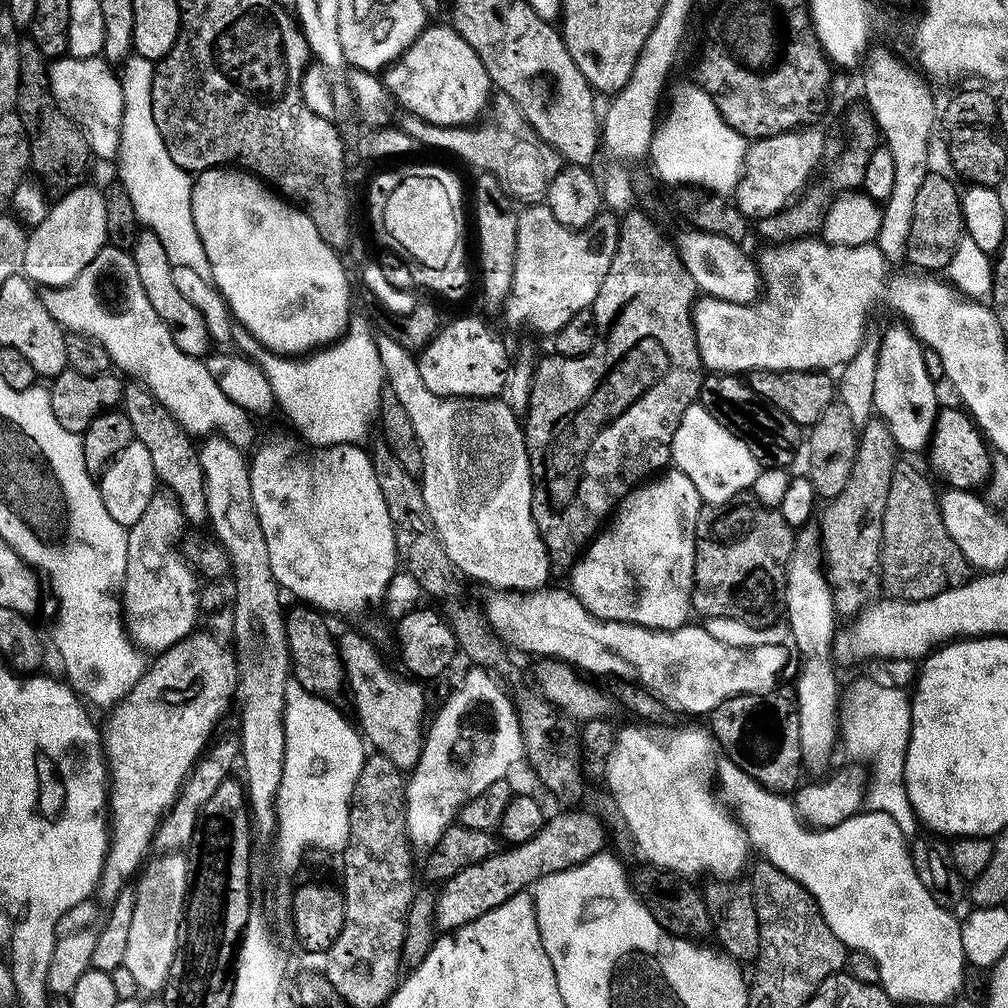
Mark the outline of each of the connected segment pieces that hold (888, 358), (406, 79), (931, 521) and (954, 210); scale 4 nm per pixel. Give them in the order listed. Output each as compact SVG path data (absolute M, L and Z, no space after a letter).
M900 324L886 329L884 336L879 337L878 374L874 374L872 406L875 415L886 422L901 453L923 453L932 443L932 431L936 425L936 384L924 361L924 345L913 336L911 327Z
M432 22L412 45L382 73L389 97L405 109L405 113L438 126L471 126L484 115L494 85L482 58L447 23Z
M904 462L897 463L896 473L894 478L890 478L890 495L886 498L886 514L882 518L882 542L880 543L880 583L883 591L889 597L898 600L924 600L928 596L936 596L939 592L945 592L950 585L955 586L964 583L969 579L970 567L964 558L962 552L954 544L953 538L946 532L943 526L942 514L940 513L940 505L938 503L938 492L932 489L932 484L915 468L912 464L904 464Z
M929 171L928 177L918 190L918 198L914 198L914 222L910 222L910 238L906 242L906 260L916 270L928 274L936 274L940 268L947 269L950 258L954 258L954 250L961 236L965 235L964 215L960 205L960 192L942 173Z

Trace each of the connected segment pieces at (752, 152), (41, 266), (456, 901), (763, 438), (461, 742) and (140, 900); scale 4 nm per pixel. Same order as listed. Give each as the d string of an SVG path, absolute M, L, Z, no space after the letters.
M805 126L796 129L795 132L783 132L777 136L765 136L763 140L755 140L748 147L745 154L743 176L740 184L734 191L734 199L740 207L740 212L744 216L759 218L762 216L776 216L783 212L789 204L793 203L809 187L812 175L816 172L816 167L825 159L824 156L824 136L816 129L816 126Z
M88 187L75 188L59 197L49 207L44 221L28 232L22 272L33 284L48 288L72 284L108 244L104 193L99 187Z
M580 810L562 811L566 812L560 812L557 816L549 815L545 819L542 830L538 830L538 834L534 838L521 844L505 847L505 852L493 851L492 855L487 856L482 862L474 862L474 866L466 866L466 870L458 870L458 874L454 874L454 878L443 881L439 885L440 890L438 889L435 893L435 927L444 934L455 933L457 928L482 918L482 914L502 906L502 902L514 898L519 892L531 889L543 876L572 868L575 864L584 864L591 856L597 856L599 852L605 851L604 824L594 813L576 812Z
M708 374L705 375L698 402L734 438L746 442L746 450L754 454L754 458L760 463L761 469L779 468L786 466L796 456L796 451L802 448L802 428L795 424L782 410L778 410L772 404L767 404L758 393L736 374Z
M472 666L467 670L460 684L437 710L436 717L433 720L431 717L422 740L420 757L404 785L405 830L408 833L408 843L416 850L431 850L445 830L457 823L460 811L470 800L478 798L478 794L482 794L486 786L505 779L509 775L508 771L516 763L521 763L525 755L519 716L511 695L505 689L504 692L500 689L500 682L487 669Z
M173 850L157 855L157 860L149 859L143 865L134 884L136 901L134 902L134 919L130 922L130 939L126 946L126 958L123 971L141 988L144 994L160 994L168 981L170 966L174 962L174 954L180 937L180 924L184 920L184 910L188 898L190 881L188 879L188 857L183 851Z

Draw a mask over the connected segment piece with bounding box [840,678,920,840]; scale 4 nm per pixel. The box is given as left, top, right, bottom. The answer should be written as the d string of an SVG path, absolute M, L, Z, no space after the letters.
M864 678L856 681L847 694L845 691L844 705L840 712L842 748L844 744L847 754L854 759L851 761L869 768L865 807L871 812L890 814L904 838L915 839L920 824L910 806L904 778L905 754L912 729L911 699L907 691Z

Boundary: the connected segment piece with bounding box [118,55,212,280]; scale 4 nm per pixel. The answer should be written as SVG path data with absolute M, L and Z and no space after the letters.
M133 55L127 61L128 73L120 76L120 85L124 91L124 125L120 131L120 164L119 183L126 186L126 194L130 194L130 202L134 202L136 219L147 231L158 234L158 242L166 250L166 258L170 258L173 266L187 266L196 271L201 278L212 279L210 262L206 258L206 250L202 246L202 238L198 238L198 226L194 226L192 213L192 182L193 177L170 158L170 150L166 150L166 142L162 141L162 134L158 126L154 126L152 117L152 79L156 73L153 61Z

